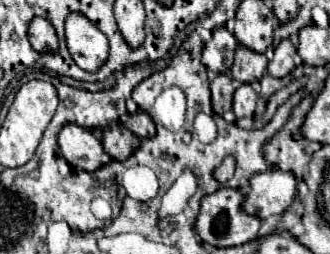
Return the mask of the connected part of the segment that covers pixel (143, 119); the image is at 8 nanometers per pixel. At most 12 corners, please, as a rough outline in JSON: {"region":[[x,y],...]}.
{"region":[[135,112],[125,126],[139,138],[153,138],[155,124],[147,112]]}

